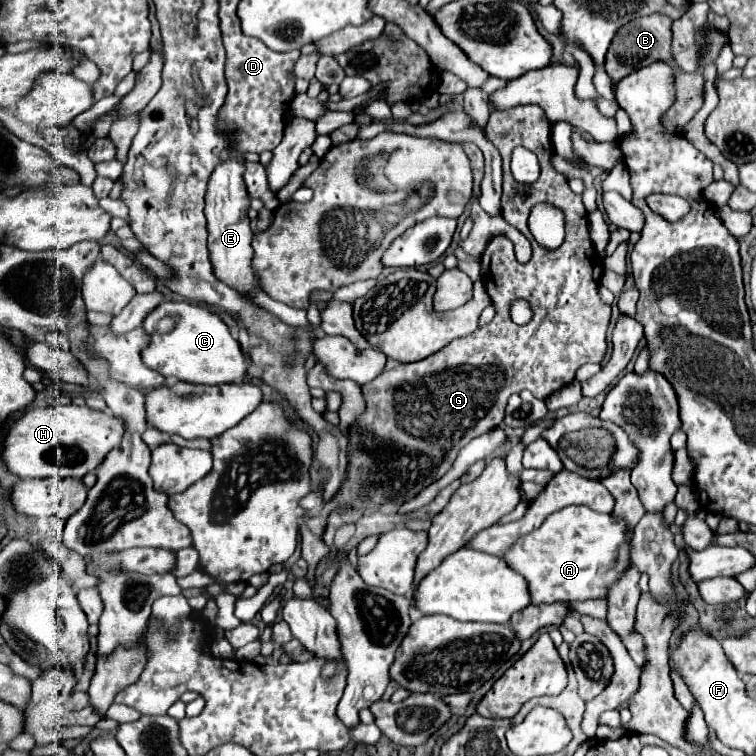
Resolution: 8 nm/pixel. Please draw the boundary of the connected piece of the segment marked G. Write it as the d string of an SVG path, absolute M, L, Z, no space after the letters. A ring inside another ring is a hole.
M517 105L507 111L493 111L485 131L487 131L487 139L499 149L503 157L501 215L509 225L515 225L531 241L533 257L527 265L521 265L515 259L513 243L509 239L505 237L491 239L491 243L487 245L481 257L481 279L491 297L491 303L495 305L493 321L487 327L471 333L469 337L451 341L447 347L443 347L439 353L427 359L397 365L395 369L383 371L377 379L363 385L363 397L367 401L367 409L349 429L349 445L353 449L349 457L349 479L345 481L341 491L323 507L323 511L317 517L301 525L301 557L308 563L305 578L312 588L315 586L316 566L329 552L329 548L323 545L321 538L323 527L325 527L325 517L329 511L343 507L343 505L351 505L351 503L363 509L377 509L385 501L401 505L403 501L413 499L423 487L431 485L433 481L437 481L449 471L461 447L465 447L473 437L479 437L495 429L503 421L507 399L513 393L529 389L535 397L547 399L549 395L559 391L563 385L571 383L575 379L575 371L583 363L601 363L607 353L605 333L607 333L607 325L611 317L611 305L605 305L597 293L597 285L603 273L603 263L589 239L589 221L587 221L587 211L581 203L581 195L573 195L573 191L567 185L567 179L555 169L551 169L551 139L549 139L547 115L543 113L543 109L539 109L539 105ZM517 145L527 147L539 157L541 175L533 185L519 185L511 177L509 161L511 161L511 151ZM537 203L553 205L561 209L565 215L565 241L559 249L541 247L533 239L533 235L527 231L527 217ZM517 299L527 301L533 311L531 321L525 325L513 323L509 315L509 307Z

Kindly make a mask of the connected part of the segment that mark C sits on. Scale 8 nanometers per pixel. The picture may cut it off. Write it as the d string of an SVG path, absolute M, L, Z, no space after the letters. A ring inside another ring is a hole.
M165 301L147 315L147 321L143 321L143 329L149 335L149 343L141 353L143 363L165 377L205 385L235 383L245 377L245 363L239 343L231 337L229 327L223 323L223 319L201 305L193 305L187 301L181 303ZM165 317L175 319L175 327L167 333L159 333L155 325L159 319Z

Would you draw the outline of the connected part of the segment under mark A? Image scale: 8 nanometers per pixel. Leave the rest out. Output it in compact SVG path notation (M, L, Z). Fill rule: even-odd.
M585 505L565 507L551 513L541 527L515 541L515 545L503 553L503 559L527 581L533 605L599 599L607 597L609 587L631 565L625 529L625 523L617 521L613 515L591 511Z

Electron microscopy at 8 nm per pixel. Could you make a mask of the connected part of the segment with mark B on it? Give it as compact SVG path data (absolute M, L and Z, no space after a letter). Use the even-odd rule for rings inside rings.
M653 13L653 15L647 15L647 17L637 17L635 21L629 21L627 25L623 25L619 29L619 33L613 37L611 47L607 51L607 57L605 57L605 71L611 77L611 81L617 83L619 79L633 73L635 69L647 67L655 61L673 63L671 43L673 43L671 17L659 15L659 13Z

